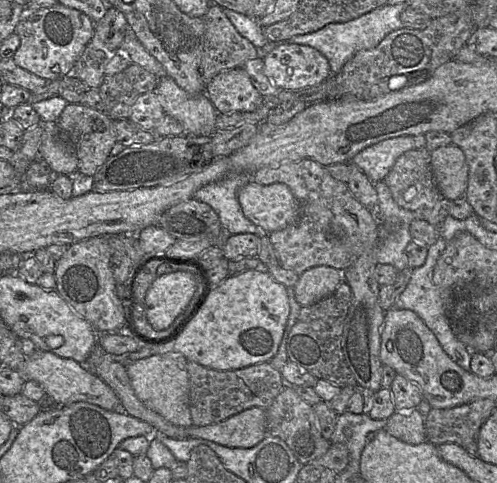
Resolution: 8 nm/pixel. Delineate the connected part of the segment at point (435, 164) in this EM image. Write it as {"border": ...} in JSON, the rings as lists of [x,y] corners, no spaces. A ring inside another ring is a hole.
{"border":[[[453,143],[431,153],[431,167],[437,187],[445,200],[465,195],[468,185],[468,165],[463,151]]]}

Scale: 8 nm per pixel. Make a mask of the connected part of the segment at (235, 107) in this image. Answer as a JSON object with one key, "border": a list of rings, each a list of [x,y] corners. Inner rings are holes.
{"border":[[[242,67],[218,74],[205,86],[205,93],[219,114],[251,112],[263,101]]]}

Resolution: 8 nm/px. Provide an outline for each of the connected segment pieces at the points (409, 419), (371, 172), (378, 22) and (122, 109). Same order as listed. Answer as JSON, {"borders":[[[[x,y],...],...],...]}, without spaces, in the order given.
{"borders":[[[[417,409],[395,412],[387,419],[384,429],[391,436],[407,444],[418,445],[427,440],[424,417]]],[[[398,136],[364,148],[351,162],[361,169],[372,183],[377,183],[383,181],[402,154],[412,149],[415,149],[414,136]]],[[[406,3],[397,5],[385,4],[384,6],[376,8],[347,22],[330,23],[315,32],[295,36],[287,41],[268,42],[258,49],[258,58],[263,59],[270,51],[281,43],[305,44],[315,48],[323,54],[329,62],[332,75],[337,74],[356,52],[376,47],[389,33],[403,28],[404,25],[400,16],[407,7],[408,5]]],[[[136,64],[123,71],[103,77],[98,88],[105,103],[105,114],[111,120],[128,119],[136,98],[154,92],[159,79]]]]}

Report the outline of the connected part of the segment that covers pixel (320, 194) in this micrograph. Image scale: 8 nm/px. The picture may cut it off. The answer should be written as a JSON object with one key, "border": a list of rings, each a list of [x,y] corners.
{"border":[[[301,160],[274,167],[263,167],[253,172],[252,181],[262,185],[283,183],[289,187],[299,204],[299,215],[294,223],[282,230],[269,233],[270,241],[282,267],[298,275],[312,267],[322,265],[346,270],[365,251],[373,250],[378,245],[379,226],[376,211],[370,211],[361,204],[346,183],[333,178],[327,168],[319,163],[313,160]]]}

